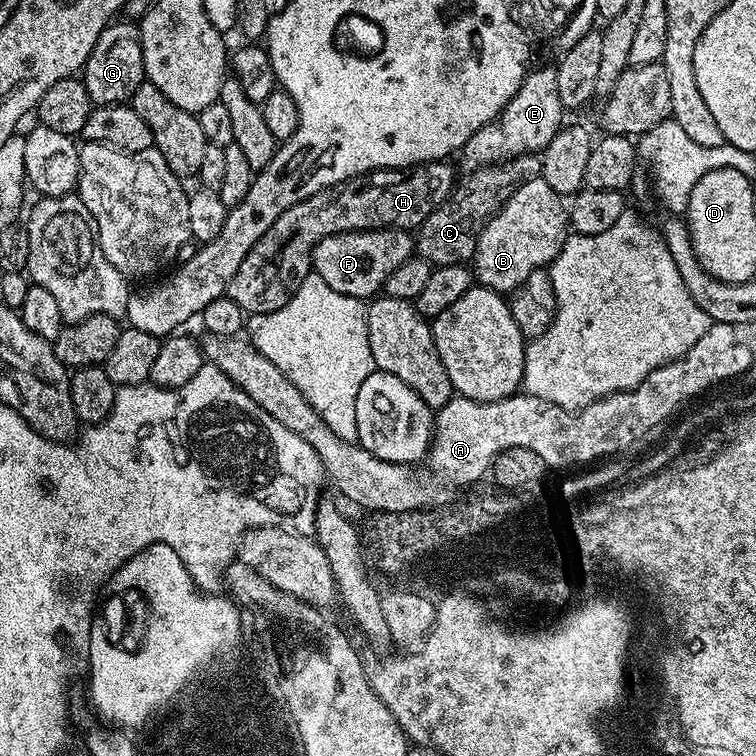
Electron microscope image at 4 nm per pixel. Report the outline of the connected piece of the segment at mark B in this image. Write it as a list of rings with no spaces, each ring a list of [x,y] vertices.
[[[533,178],[519,184],[512,197],[488,217],[480,232],[474,257],[474,276],[481,288],[511,293],[535,268],[547,269],[570,235],[570,208],[565,197],[550,190],[550,182]]]

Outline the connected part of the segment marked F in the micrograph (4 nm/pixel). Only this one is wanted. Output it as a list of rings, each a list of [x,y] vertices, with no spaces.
[[[371,228],[365,232],[343,232],[330,238],[322,238],[314,246],[312,271],[321,275],[331,289],[364,302],[375,297],[383,289],[386,278],[390,278],[390,274],[394,274],[394,270],[398,270],[398,266],[402,266],[402,262],[406,262],[406,258],[410,258],[413,254],[413,233],[403,228]]]

